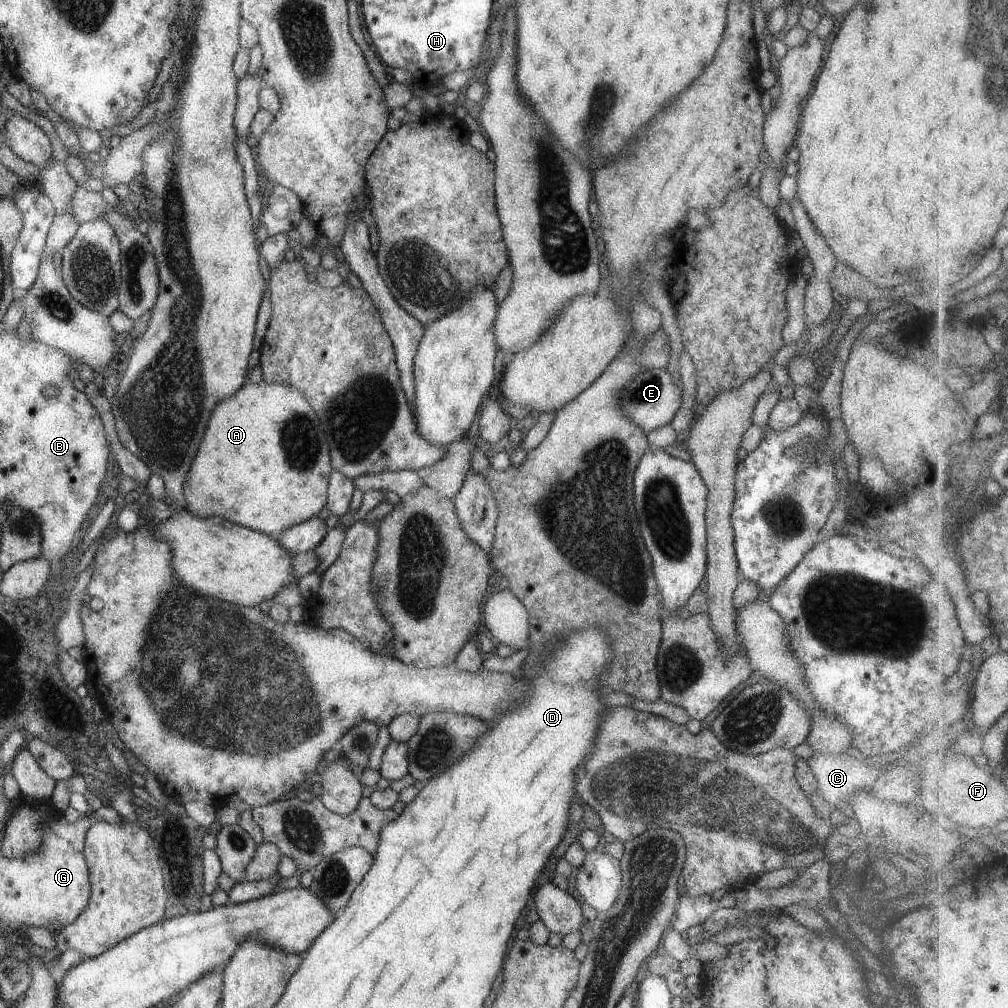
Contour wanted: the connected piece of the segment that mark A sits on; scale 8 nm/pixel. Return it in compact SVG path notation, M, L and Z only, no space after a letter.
M247 382L233 396L217 402L211 410L197 454L189 466L189 488L187 478L182 482L182 497L184 506L188 506L187 511L195 517L221 517L239 526L275 536L291 525L315 517L325 507L328 476L332 470L325 433L317 413L309 406L303 393L283 383Z

